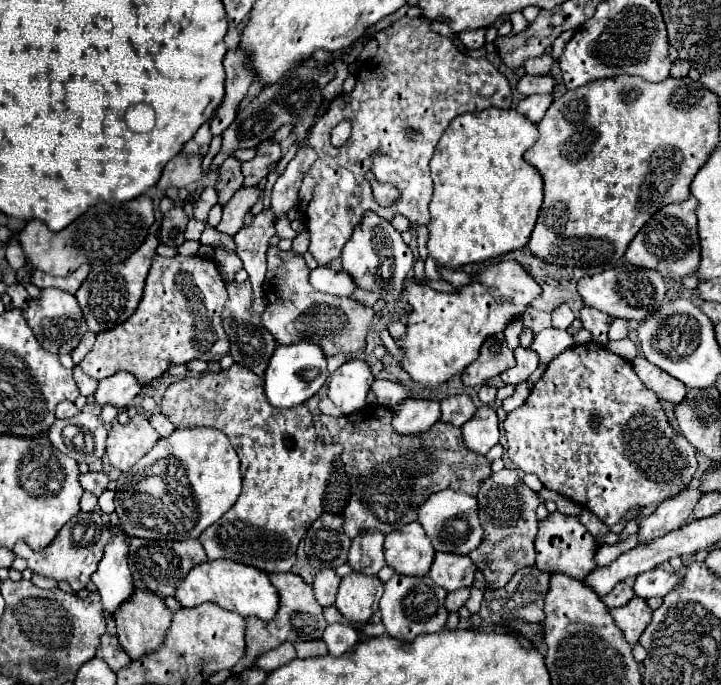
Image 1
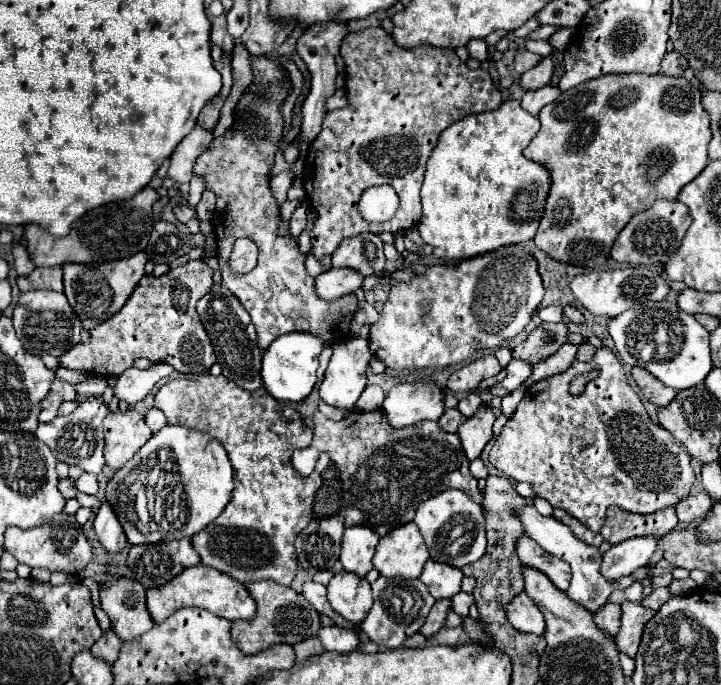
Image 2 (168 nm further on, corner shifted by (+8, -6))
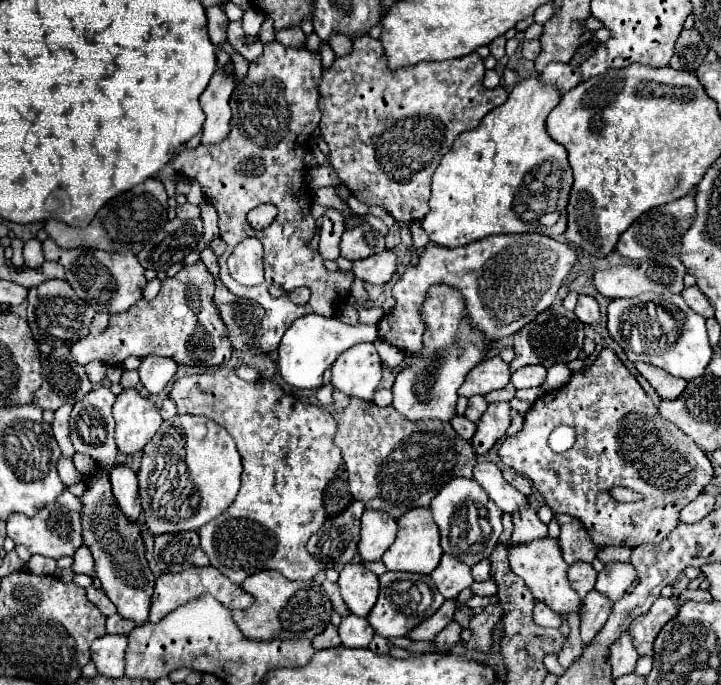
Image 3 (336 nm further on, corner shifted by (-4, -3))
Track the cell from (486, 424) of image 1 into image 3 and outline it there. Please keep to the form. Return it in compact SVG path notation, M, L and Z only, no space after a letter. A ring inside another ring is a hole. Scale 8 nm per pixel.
M492 402L488 410L478 420L476 434L472 436L472 446L476 454L486 454L498 438L502 438L510 426L512 408L508 402Z

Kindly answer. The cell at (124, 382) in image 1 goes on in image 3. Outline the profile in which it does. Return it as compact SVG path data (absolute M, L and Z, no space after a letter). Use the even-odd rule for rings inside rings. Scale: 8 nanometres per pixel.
M146 356L146 358L142 358L142 364L138 368L140 382L148 390L150 396L156 396L172 380L172 376L176 374L176 368L178 368L178 364L172 358Z

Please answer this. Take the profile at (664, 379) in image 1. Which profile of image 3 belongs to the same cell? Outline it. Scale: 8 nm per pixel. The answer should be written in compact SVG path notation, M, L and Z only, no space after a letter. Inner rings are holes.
M638 362L636 364L636 370L652 384L652 388L660 394L660 398L664 400L674 400L676 396L680 396L680 392L684 392L686 388L686 382L660 370L660 368L654 368L652 364L644 364L644 362Z

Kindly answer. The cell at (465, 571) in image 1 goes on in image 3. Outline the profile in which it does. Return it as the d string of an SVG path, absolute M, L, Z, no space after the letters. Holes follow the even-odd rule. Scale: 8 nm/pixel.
M442 554L442 560L438 568L430 574L430 578L434 580L438 592L442 592L444 598L456 598L462 590L470 588L474 582L470 566L466 566L464 562L456 560L450 554Z

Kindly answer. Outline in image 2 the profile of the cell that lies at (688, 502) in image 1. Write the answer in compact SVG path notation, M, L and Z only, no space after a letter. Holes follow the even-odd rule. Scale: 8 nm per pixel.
M628 539L616 547L610 547L602 557L600 573L606 581L618 583L622 577L628 577L636 569L648 565L656 547L658 539Z

